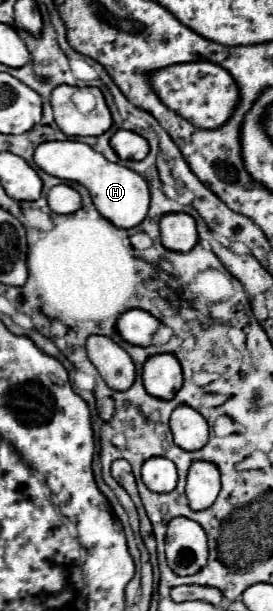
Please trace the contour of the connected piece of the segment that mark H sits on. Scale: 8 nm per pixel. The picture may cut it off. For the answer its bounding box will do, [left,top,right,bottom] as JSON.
[34,140,150,230]

